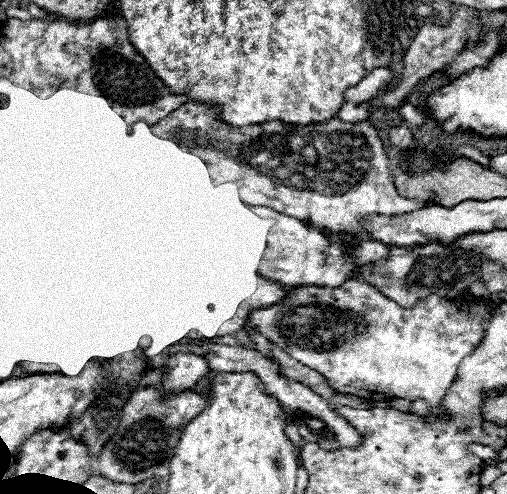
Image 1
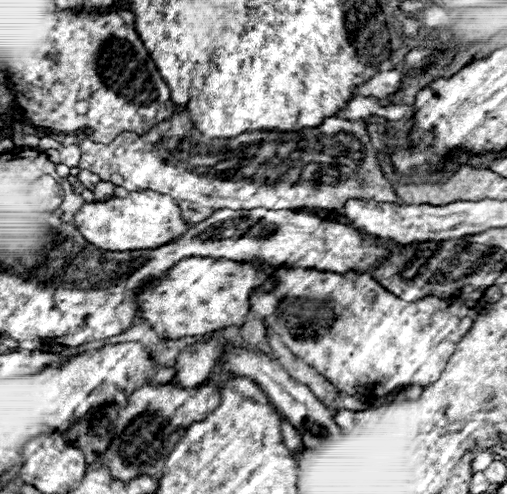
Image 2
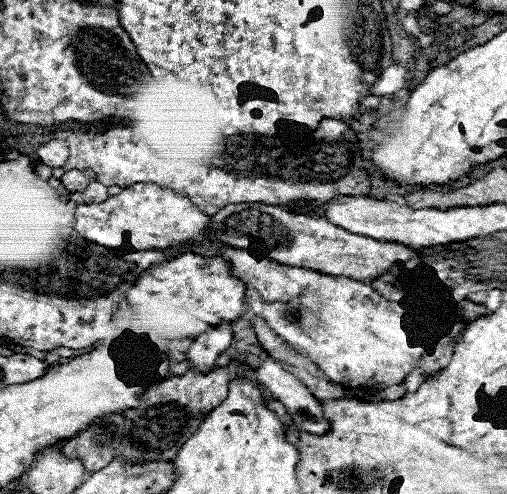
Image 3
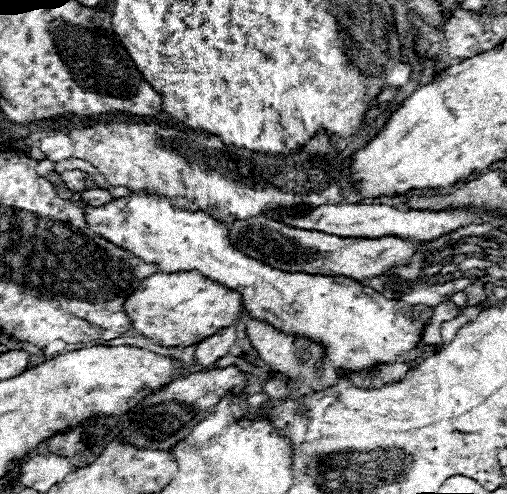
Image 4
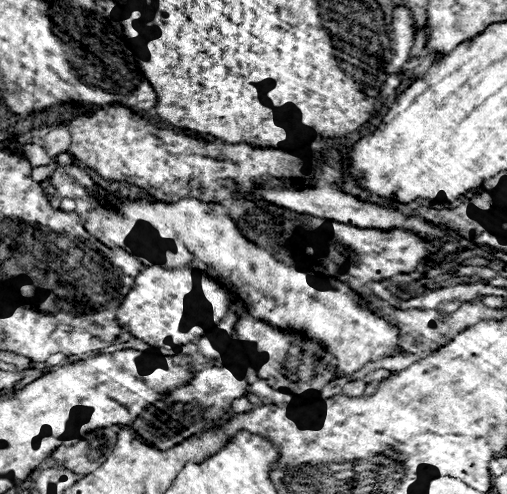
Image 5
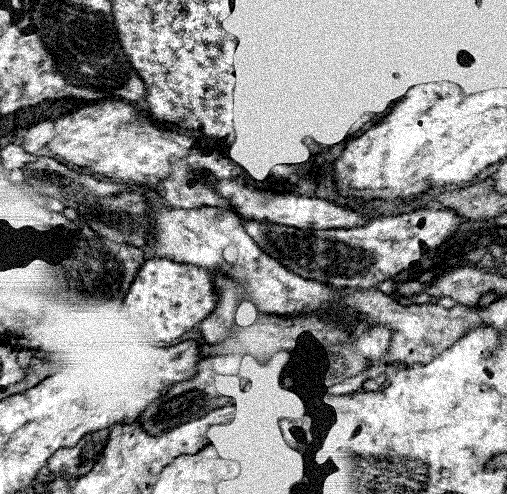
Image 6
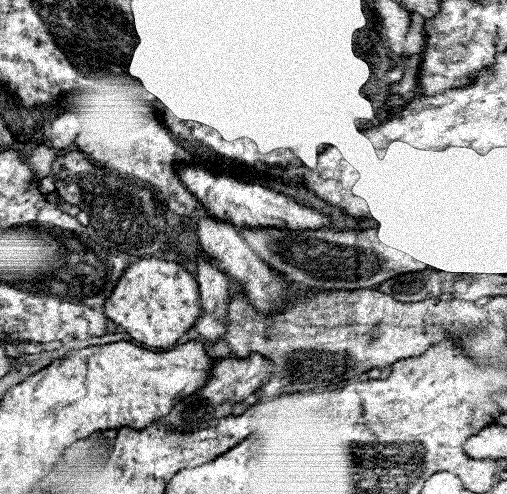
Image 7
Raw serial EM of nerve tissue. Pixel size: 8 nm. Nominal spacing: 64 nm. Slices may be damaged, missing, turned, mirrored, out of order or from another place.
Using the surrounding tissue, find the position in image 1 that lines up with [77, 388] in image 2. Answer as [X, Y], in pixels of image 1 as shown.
[82, 387]

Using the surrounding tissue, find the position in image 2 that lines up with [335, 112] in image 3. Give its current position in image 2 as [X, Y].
[338, 112]

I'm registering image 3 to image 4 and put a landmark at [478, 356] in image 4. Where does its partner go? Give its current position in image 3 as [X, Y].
[475, 366]

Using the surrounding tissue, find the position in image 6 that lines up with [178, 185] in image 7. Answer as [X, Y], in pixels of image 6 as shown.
[179, 180]

